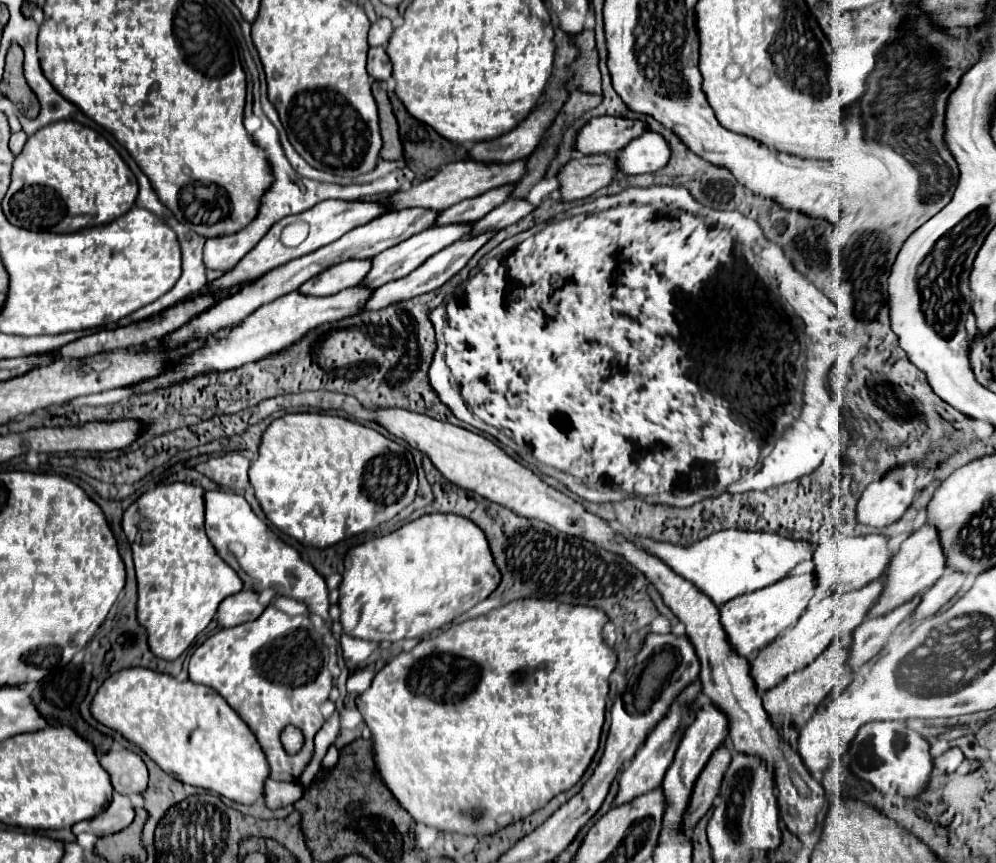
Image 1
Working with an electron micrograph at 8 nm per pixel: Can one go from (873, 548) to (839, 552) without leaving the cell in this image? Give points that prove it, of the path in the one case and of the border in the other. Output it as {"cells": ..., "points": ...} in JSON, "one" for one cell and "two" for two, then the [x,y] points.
{"cells":"one","points":[[856,553]]}

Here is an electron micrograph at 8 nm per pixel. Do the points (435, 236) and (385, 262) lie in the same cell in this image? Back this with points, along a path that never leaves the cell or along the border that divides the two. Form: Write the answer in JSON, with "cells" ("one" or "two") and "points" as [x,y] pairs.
{"cells":"one","points":[[411,246]]}

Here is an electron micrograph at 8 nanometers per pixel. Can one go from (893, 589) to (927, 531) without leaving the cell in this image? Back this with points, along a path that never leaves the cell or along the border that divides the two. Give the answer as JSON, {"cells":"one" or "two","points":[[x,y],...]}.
{"cells":"one","points":[[903,560]]}

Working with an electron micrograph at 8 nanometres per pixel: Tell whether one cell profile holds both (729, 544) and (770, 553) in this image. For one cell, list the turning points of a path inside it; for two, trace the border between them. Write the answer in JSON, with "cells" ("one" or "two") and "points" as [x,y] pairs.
{"cells":"one","points":[[771,544]]}

